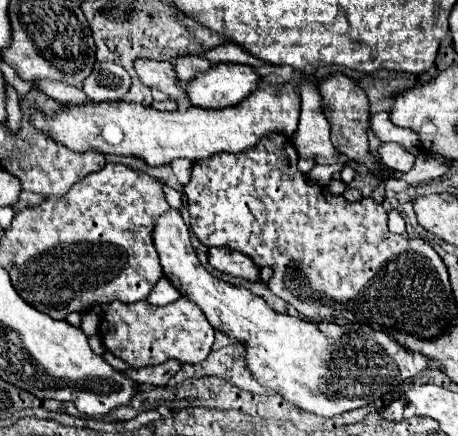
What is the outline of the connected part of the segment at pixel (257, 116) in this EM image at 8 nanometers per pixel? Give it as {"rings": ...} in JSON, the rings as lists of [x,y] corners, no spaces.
{"rings":[[[290,84],[280,88],[260,86],[246,100],[236,106],[208,110],[190,106],[184,112],[162,112],[152,106],[142,106],[134,102],[86,102],[86,104],[64,104],[62,110],[46,116],[38,108],[30,106],[30,124],[42,130],[54,142],[66,146],[72,152],[102,152],[118,156],[134,156],[144,160],[148,166],[172,164],[176,158],[204,160],[214,152],[242,152],[256,146],[262,134],[282,132],[292,136],[298,126],[300,116],[300,96]]]}

